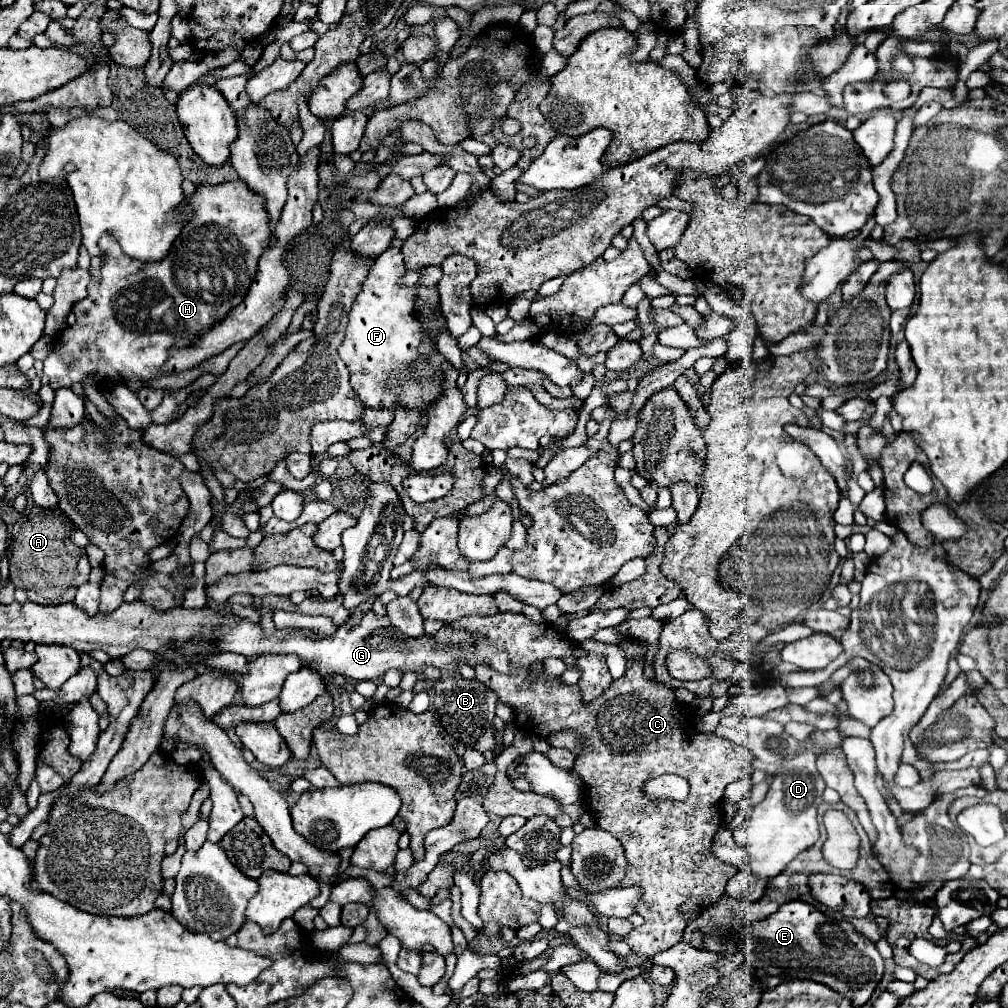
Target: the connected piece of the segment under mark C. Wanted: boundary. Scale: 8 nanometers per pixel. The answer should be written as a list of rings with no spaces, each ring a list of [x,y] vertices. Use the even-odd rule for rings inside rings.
[[[497,612],[493,616],[465,616],[461,620],[451,622],[449,626],[455,630],[469,630],[481,638],[487,638],[497,650],[505,650],[509,654],[507,658],[513,664],[513,670],[517,670],[515,674],[499,674],[485,664],[477,664],[473,666],[473,670],[475,670],[477,680],[483,680],[487,686],[491,686],[491,690],[497,692],[499,700],[513,708],[515,724],[519,730],[525,730],[537,736],[549,736],[559,730],[571,728],[585,736],[583,752],[575,760],[575,772],[581,774],[583,784],[585,784],[583,804],[595,816],[595,824],[611,832],[625,848],[627,868],[625,868],[621,886],[623,888],[639,886],[643,890],[639,902],[635,904],[635,912],[645,918],[645,924],[639,926],[639,930],[631,930],[623,940],[627,940],[633,954],[641,958],[649,958],[651,954],[677,944],[681,940],[681,934],[687,922],[693,916],[699,916],[705,908],[713,906],[723,894],[727,880],[737,872],[735,866],[725,864],[717,858],[705,858],[705,856],[709,856],[707,850],[713,844],[713,836],[721,824],[721,798],[723,798],[725,786],[743,776],[751,776],[753,772],[751,750],[745,746],[733,744],[725,738],[697,732],[693,724],[697,720],[695,710],[687,706],[679,706],[671,688],[663,688],[663,684],[653,684],[645,680],[643,660],[647,654],[647,646],[637,638],[625,638],[619,644],[627,660],[625,674],[619,680],[613,680],[613,684],[603,696],[591,702],[583,702],[579,686],[567,686],[559,680],[559,676],[555,678],[545,678],[543,674],[531,676],[531,664],[535,662],[543,664],[545,658],[563,660],[565,656],[571,656],[577,659],[586,655],[586,651],[581,646],[575,646],[567,636],[561,636],[561,632],[553,628],[553,624],[539,624],[539,622],[525,618],[523,614]],[[661,774],[677,774],[685,778],[691,784],[691,792],[687,800],[653,802],[651,798],[647,798],[643,794],[643,784],[649,778],[655,778]]]

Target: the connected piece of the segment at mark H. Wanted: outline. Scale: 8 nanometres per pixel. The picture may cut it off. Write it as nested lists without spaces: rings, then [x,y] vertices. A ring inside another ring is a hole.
[[[235,180],[217,186],[199,186],[195,196],[189,198],[189,204],[193,206],[195,218],[185,224],[173,242],[171,252],[159,262],[139,262],[129,258],[109,234],[99,240],[99,248],[105,256],[91,258],[89,296],[73,306],[77,322],[57,336],[53,352],[43,362],[43,374],[49,378],[53,390],[71,388],[87,374],[99,374],[103,378],[123,380],[133,392],[137,392],[145,386],[147,378],[159,378],[163,374],[161,366],[165,364],[171,346],[189,346],[201,330],[223,320],[231,308],[243,302],[257,274],[257,262],[271,236],[265,198],[249,190],[243,180]]]

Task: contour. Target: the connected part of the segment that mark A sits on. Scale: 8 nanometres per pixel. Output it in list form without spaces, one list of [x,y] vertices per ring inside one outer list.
[[[39,506],[19,514],[17,518],[5,516],[9,526],[9,542],[7,542],[7,558],[9,558],[9,574],[17,588],[25,590],[31,602],[37,604],[63,604],[73,602],[77,586],[89,580],[89,560],[83,548],[75,546],[69,538],[73,530],[73,522],[57,508],[43,510]]]

